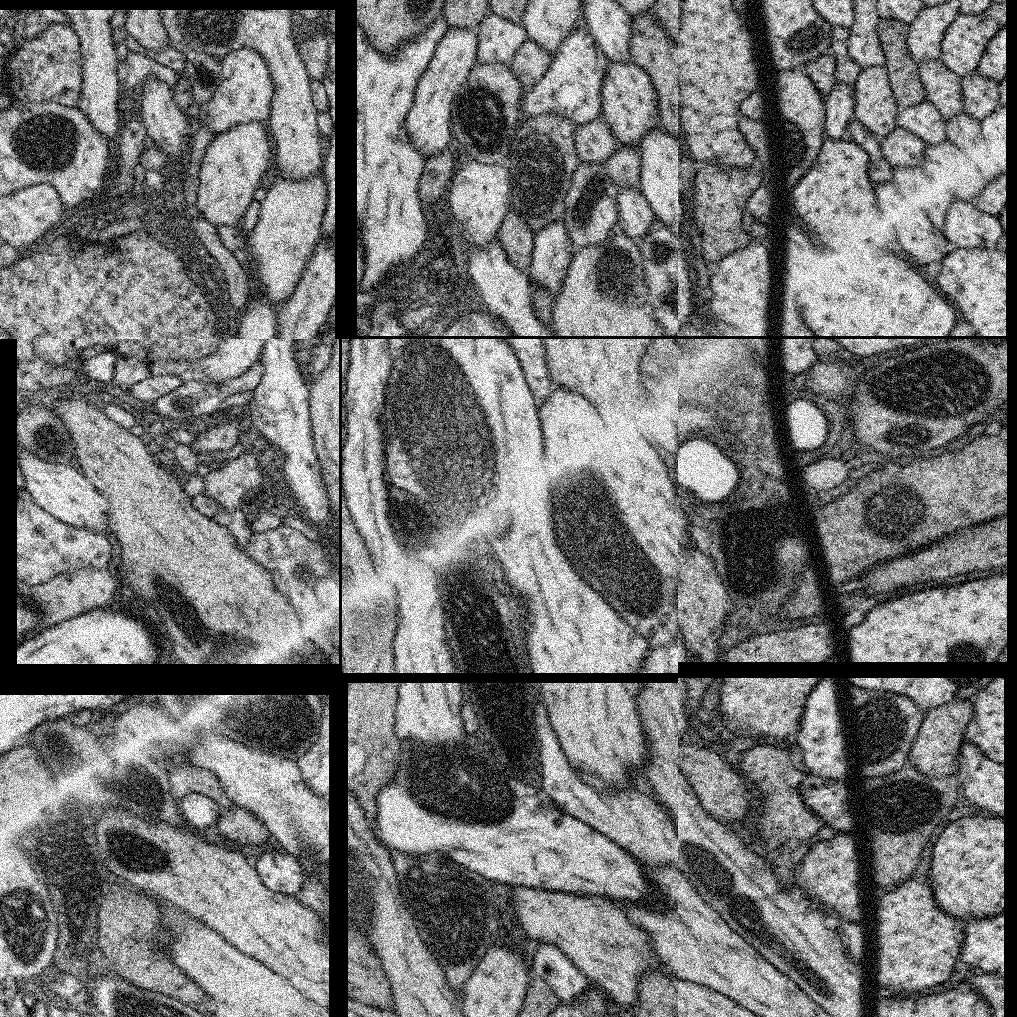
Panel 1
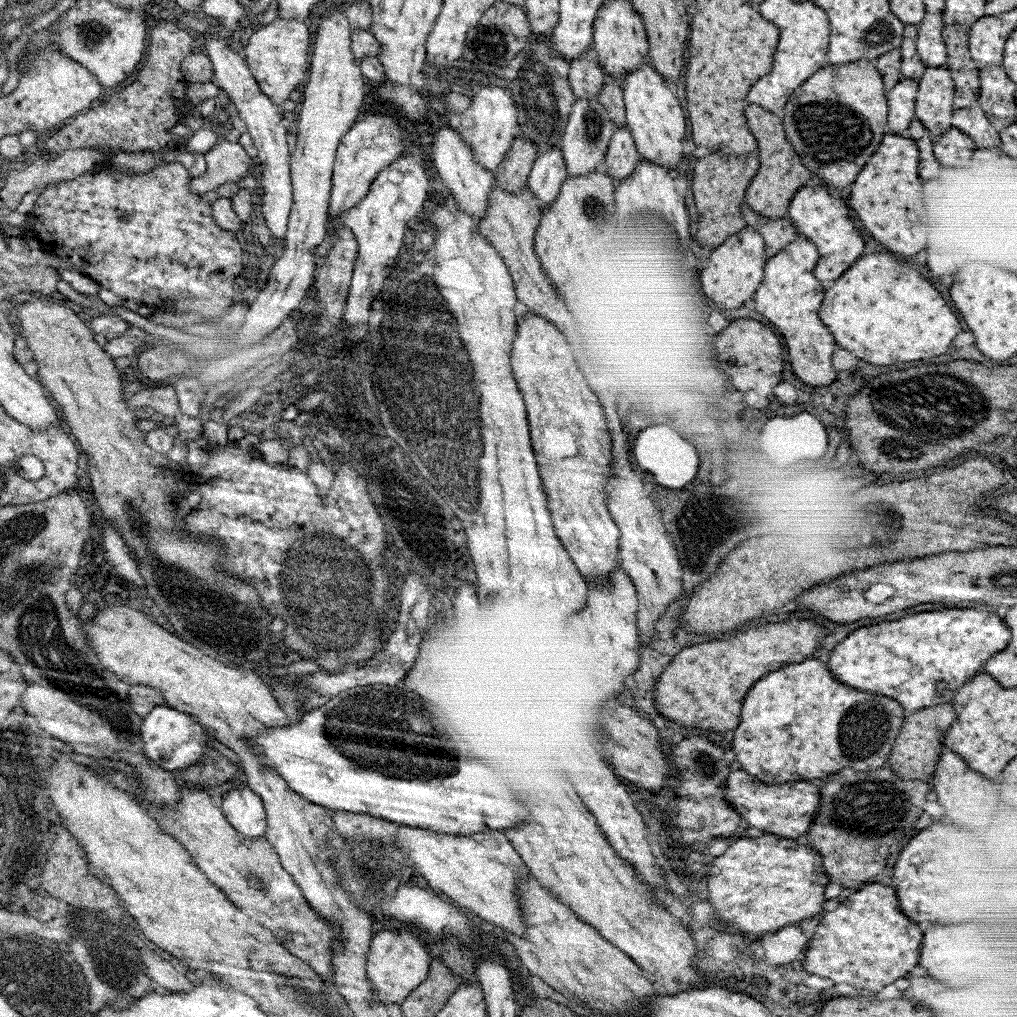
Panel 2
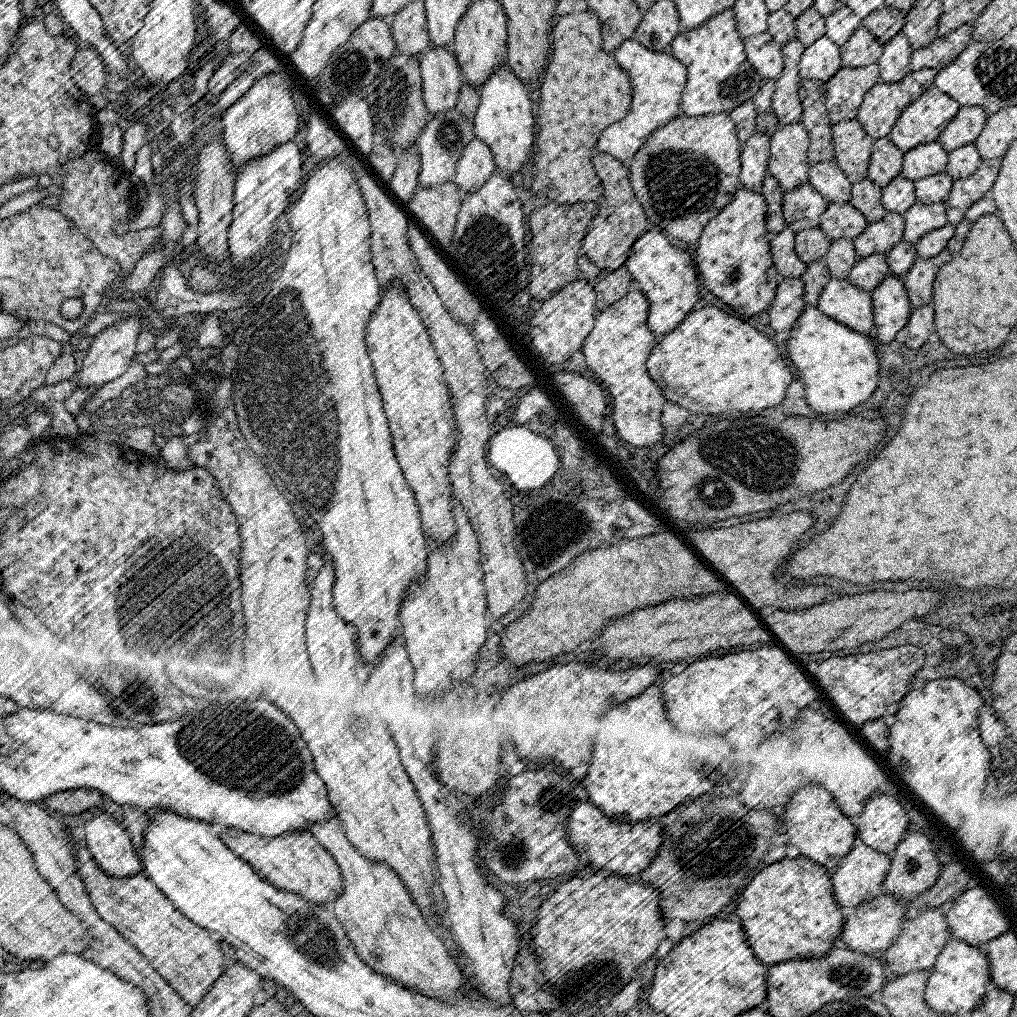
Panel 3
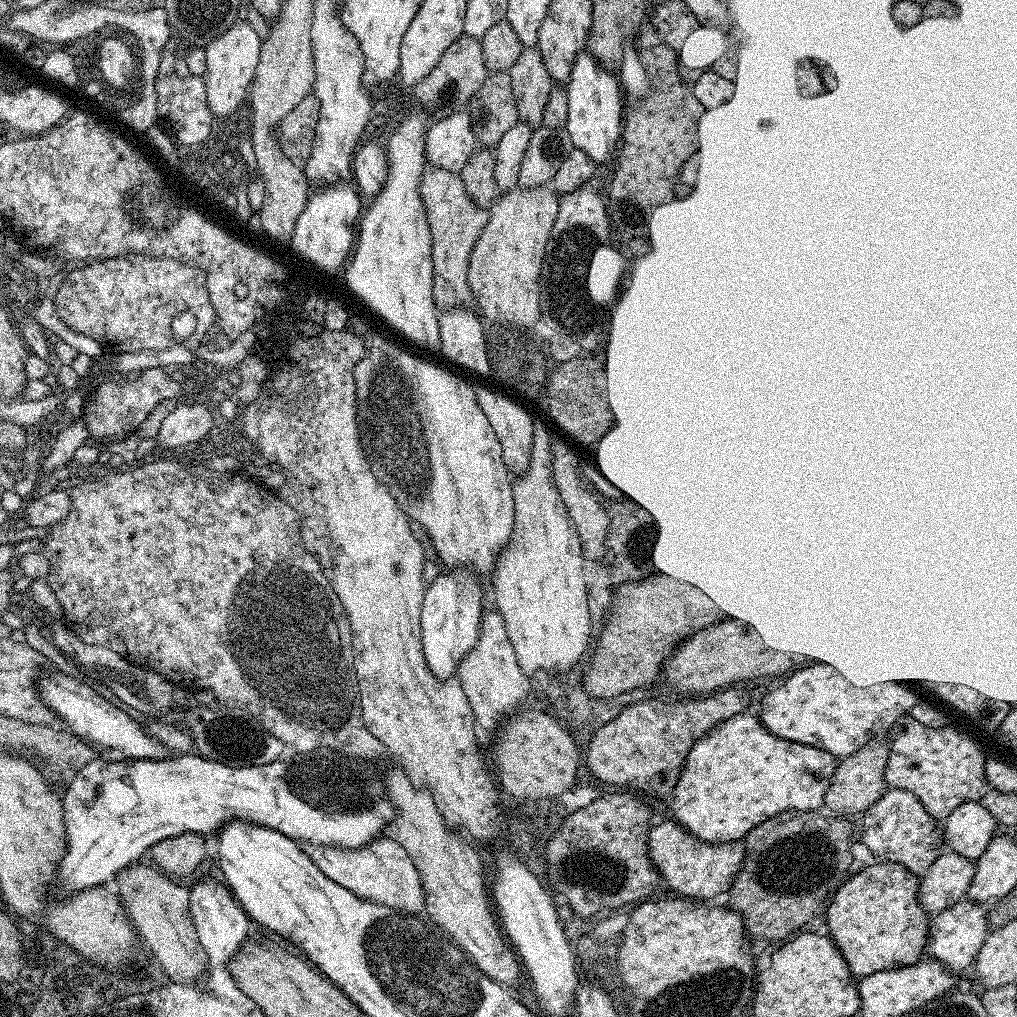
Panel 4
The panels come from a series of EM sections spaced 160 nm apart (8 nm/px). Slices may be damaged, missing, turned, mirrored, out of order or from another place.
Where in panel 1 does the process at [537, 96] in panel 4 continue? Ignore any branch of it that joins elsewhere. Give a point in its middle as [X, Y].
[594, 144]

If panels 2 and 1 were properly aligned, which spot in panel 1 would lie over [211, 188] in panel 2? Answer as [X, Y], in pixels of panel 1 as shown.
[187, 276]

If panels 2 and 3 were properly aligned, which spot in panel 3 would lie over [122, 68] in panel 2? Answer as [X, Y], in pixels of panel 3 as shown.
[0, 65]

